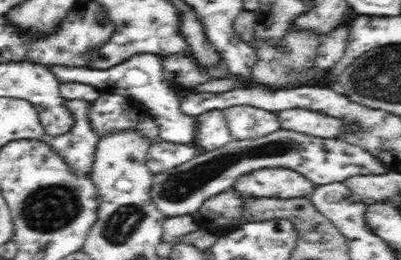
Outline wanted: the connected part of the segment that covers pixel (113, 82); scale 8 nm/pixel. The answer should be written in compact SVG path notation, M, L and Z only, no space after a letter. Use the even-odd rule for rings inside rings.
M137 54L132 55L128 60L118 63L109 69L93 69L91 67L67 67L62 65L49 66L53 70L53 74L57 76L57 79L61 83L83 83L91 87L95 87L102 93L113 93L115 95L121 95L125 98L137 100L141 102L148 112L154 117L158 122L159 126L159 138L163 141L170 141L171 143L192 143L195 142L195 132L198 126L195 117L185 115L180 108L179 96L175 92L175 88L169 81L166 81L164 69L162 66L161 57L155 54Z

